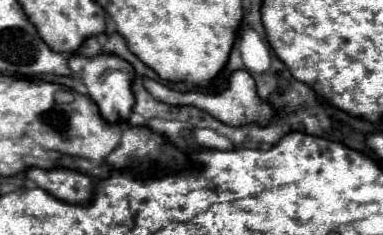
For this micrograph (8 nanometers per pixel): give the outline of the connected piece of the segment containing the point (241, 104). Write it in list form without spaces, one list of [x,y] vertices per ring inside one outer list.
[[[236,71],[230,75],[230,81],[228,81],[228,89],[220,91],[220,93],[178,93],[178,91],[172,91],[168,87],[164,87],[162,83],[158,81],[152,81],[152,79],[146,79],[144,81],[146,89],[152,93],[152,97],[156,97],[158,101],[164,101],[164,103],[170,103],[170,105],[194,105],[194,107],[200,107],[202,111],[208,111],[212,117],[220,119],[222,123],[228,123],[228,125],[244,125],[244,123],[266,123],[270,117],[272,117],[272,109],[270,105],[266,105],[264,101],[260,101],[260,97],[256,95],[256,85],[254,85],[254,79],[248,71]]]

